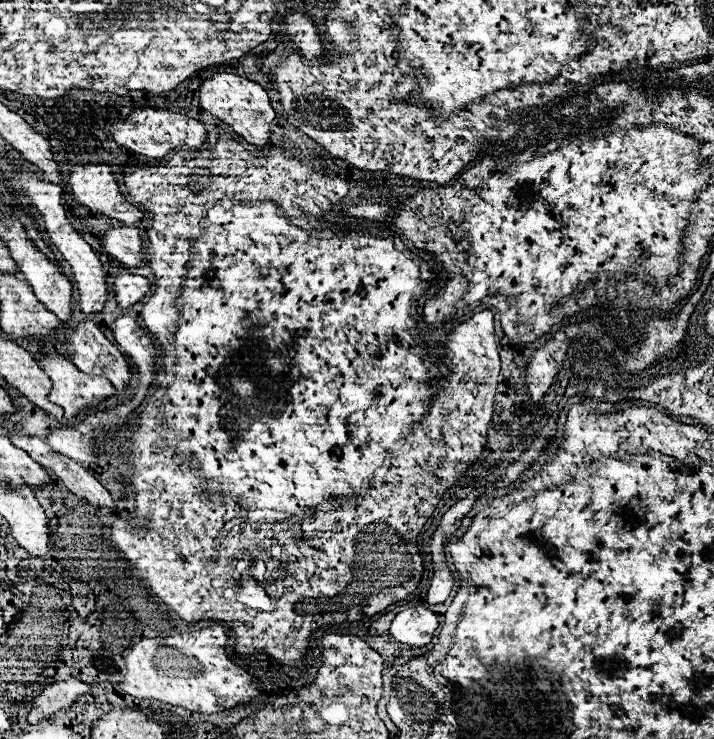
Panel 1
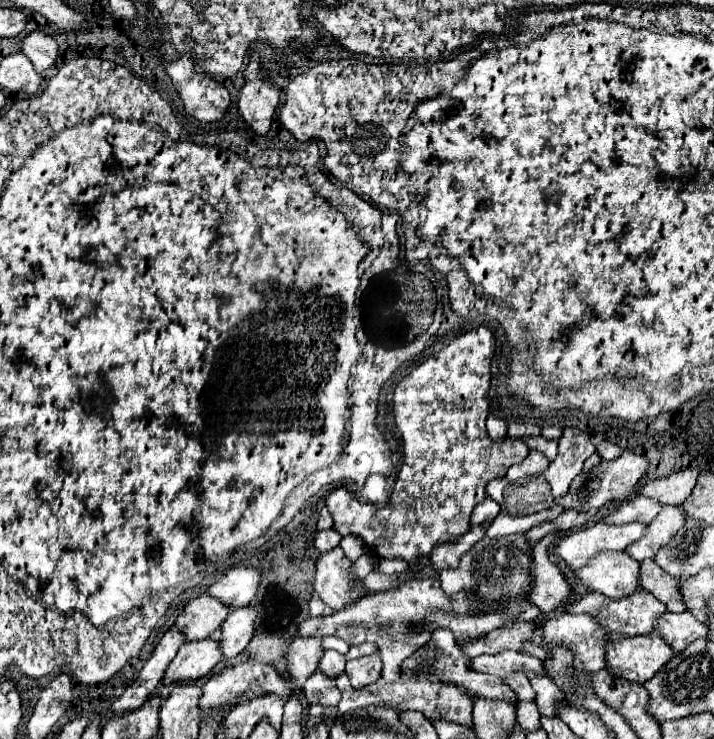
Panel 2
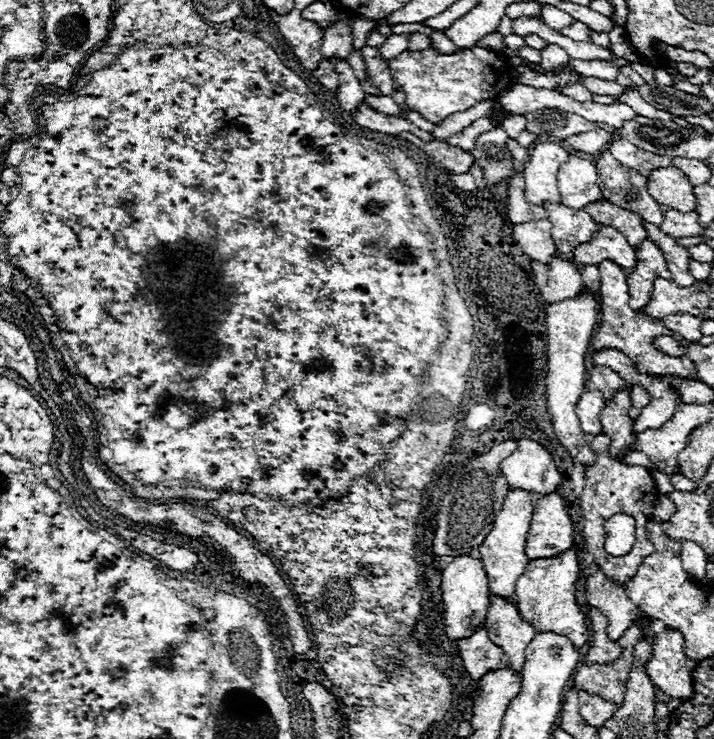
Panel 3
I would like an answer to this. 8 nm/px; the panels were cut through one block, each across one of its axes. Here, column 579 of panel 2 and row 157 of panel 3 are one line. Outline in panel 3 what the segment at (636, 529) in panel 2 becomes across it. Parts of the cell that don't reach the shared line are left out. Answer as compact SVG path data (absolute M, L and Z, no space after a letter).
M540 142L530 150L530 158L524 168L526 202L542 206L544 202L562 204L558 192L558 168L568 162L570 154L554 142Z

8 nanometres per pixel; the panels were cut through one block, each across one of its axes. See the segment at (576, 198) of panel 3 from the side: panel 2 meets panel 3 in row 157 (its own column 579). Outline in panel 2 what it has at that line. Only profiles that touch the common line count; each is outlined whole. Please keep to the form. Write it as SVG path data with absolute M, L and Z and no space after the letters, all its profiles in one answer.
M606 550L592 558L584 568L576 572L586 588L600 592L612 600L630 596L638 588L640 564L628 556L626 550L612 552Z

